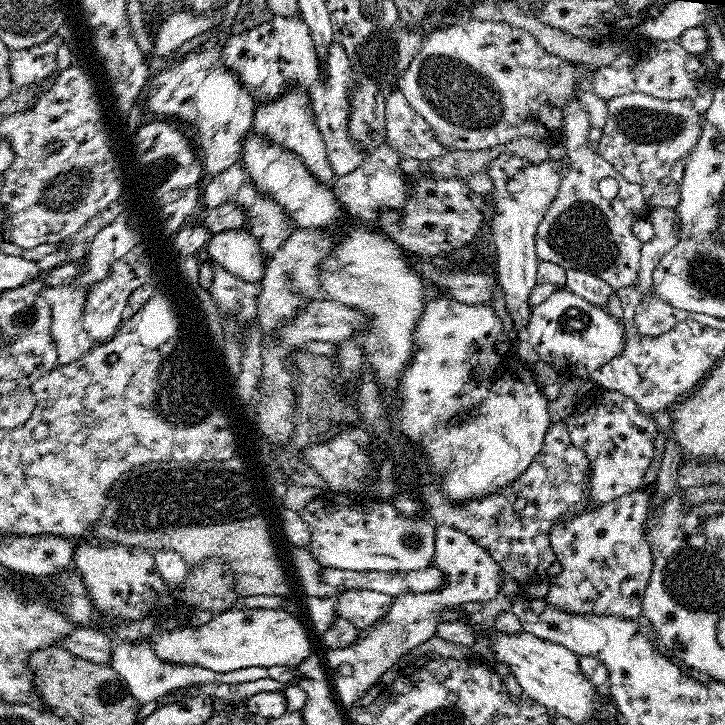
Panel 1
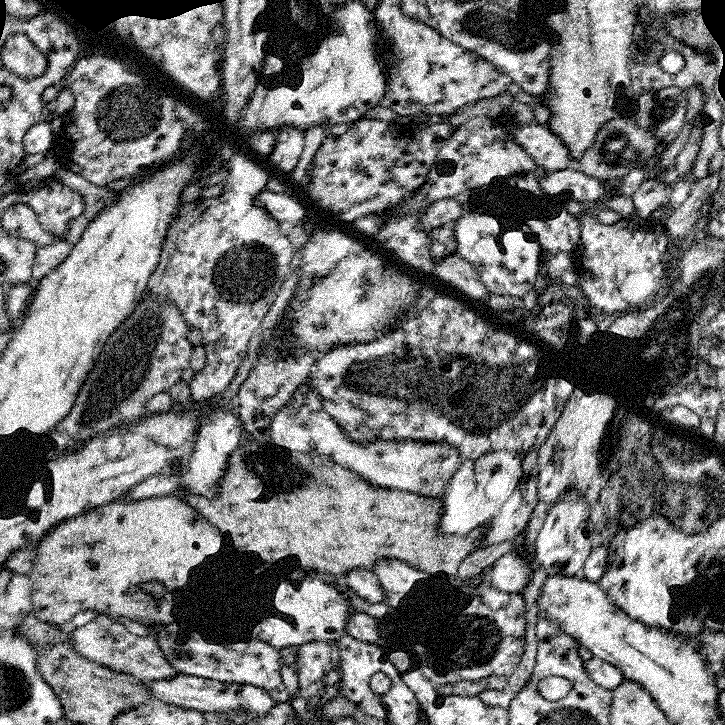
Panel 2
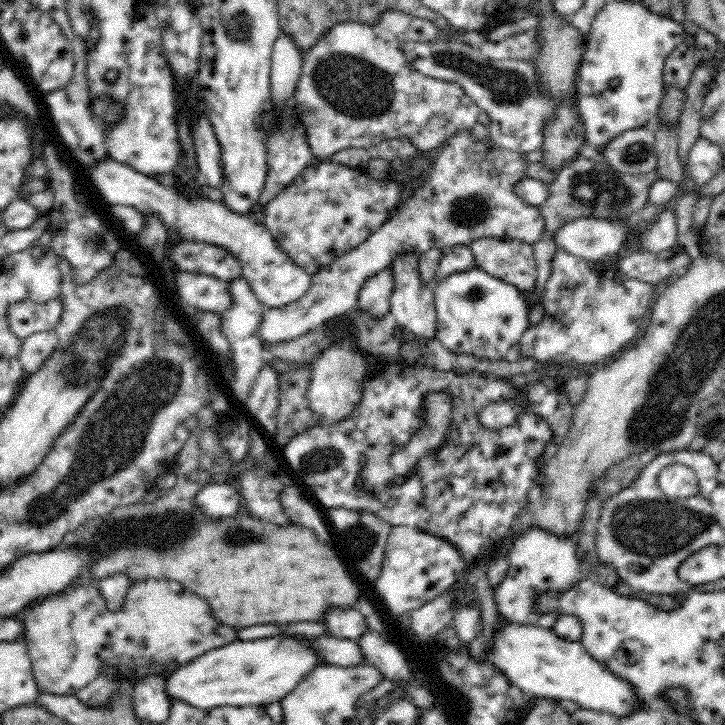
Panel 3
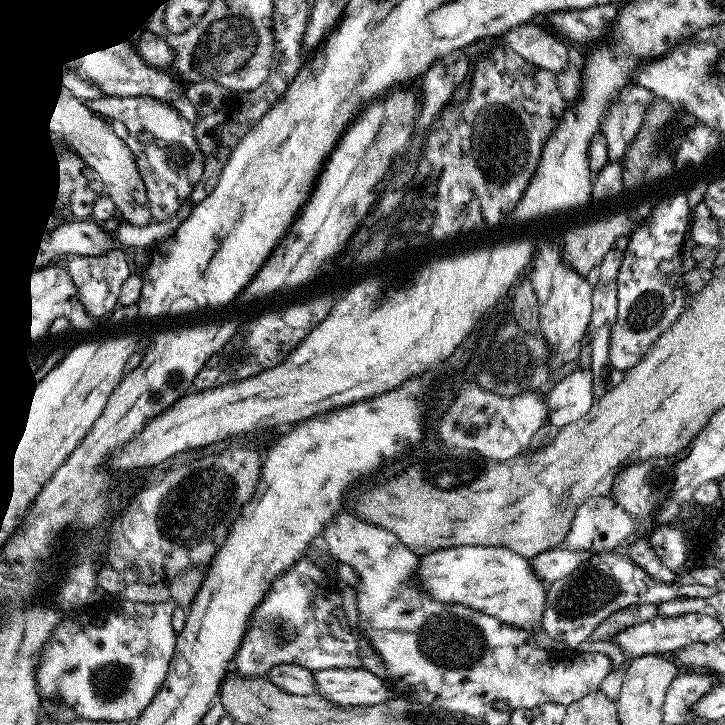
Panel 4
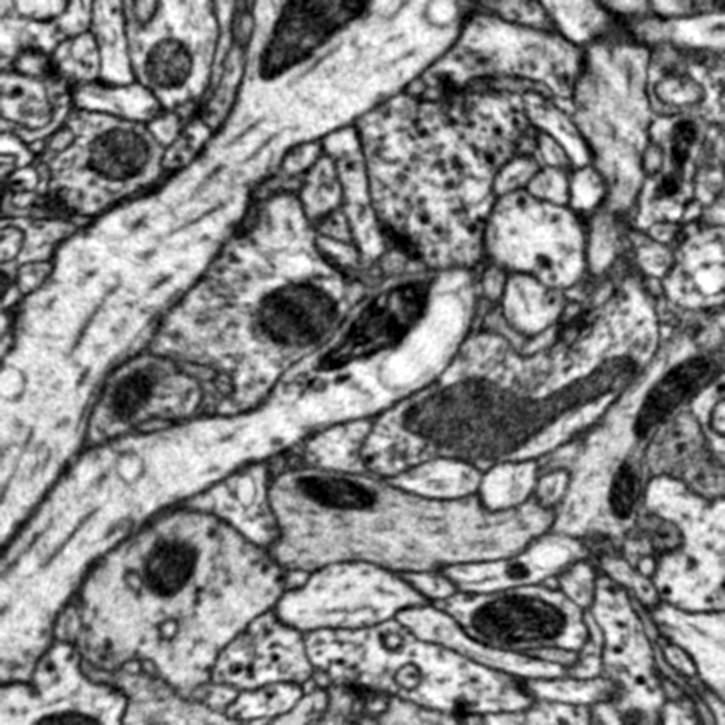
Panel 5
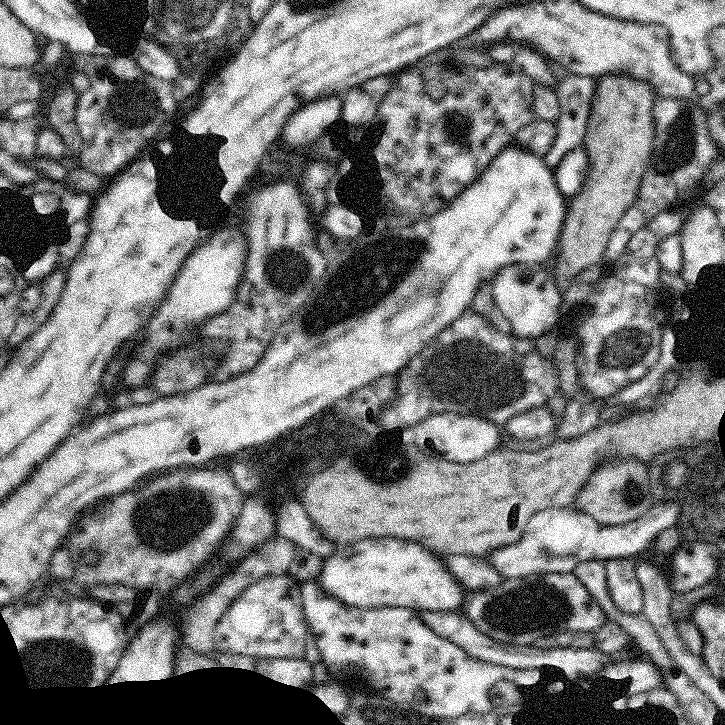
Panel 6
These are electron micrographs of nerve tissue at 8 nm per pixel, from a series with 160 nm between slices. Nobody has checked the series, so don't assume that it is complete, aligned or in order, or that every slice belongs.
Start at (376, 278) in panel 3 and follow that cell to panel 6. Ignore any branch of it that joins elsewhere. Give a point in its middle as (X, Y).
(539, 138)

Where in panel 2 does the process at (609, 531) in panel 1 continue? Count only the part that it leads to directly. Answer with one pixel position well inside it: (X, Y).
(564, 537)

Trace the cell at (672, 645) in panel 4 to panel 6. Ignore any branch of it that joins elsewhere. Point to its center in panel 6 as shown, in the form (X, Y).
(577, 663)

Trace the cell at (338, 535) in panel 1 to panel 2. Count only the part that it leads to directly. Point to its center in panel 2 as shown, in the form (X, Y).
(425, 468)

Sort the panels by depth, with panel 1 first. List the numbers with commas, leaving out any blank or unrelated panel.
1, 3, 2, 5, 6, 4

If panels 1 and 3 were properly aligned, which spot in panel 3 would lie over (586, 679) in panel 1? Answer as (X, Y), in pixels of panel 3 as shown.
(549, 643)

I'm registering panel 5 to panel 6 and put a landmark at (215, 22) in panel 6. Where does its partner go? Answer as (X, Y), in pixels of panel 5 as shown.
(194, 77)

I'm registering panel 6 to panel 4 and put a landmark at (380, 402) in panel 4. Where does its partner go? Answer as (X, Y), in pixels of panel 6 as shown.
(343, 404)

